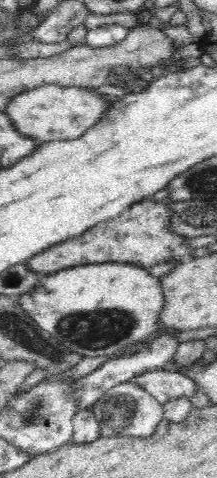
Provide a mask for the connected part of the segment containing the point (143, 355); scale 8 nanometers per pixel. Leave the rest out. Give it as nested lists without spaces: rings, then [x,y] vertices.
[[[164,330],[162,335],[157,335],[156,338],[149,339],[149,344],[147,347],[143,347],[142,351],[136,352],[131,356],[110,357],[108,361],[104,362],[102,367],[96,369],[96,371],[92,371],[90,375],[86,375],[86,377],[81,377],[75,381],[77,384],[73,389],[73,399],[79,403],[79,407],[82,407],[82,409],[91,409],[96,401],[109,389],[112,389],[112,387],[130,381],[132,377],[140,376],[148,371],[168,368],[179,345],[180,343],[175,338],[165,335]]]

